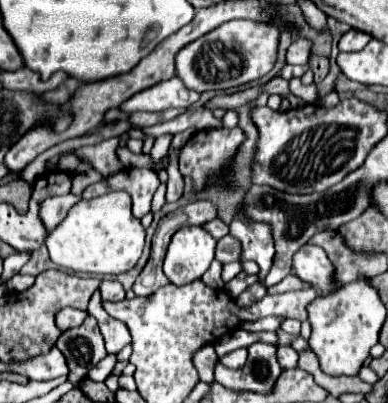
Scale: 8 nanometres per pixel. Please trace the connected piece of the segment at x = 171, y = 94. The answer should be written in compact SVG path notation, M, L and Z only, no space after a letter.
M168 79L152 89L144 89L142 93L136 93L130 97L130 101L122 103L120 109L126 113L136 113L136 111L166 111L170 107L190 107L192 97L190 89L178 79Z

